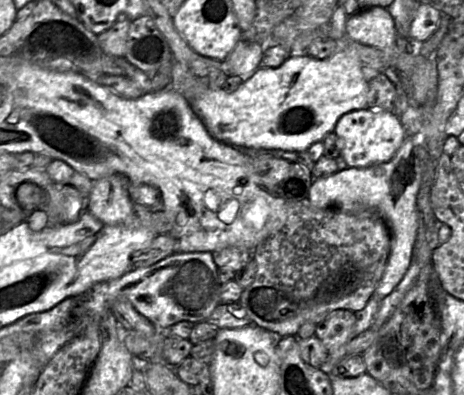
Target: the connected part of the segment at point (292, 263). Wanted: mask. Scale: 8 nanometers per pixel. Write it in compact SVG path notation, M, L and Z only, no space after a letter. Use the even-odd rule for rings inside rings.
M308 198L287 203L287 218L282 228L253 250L257 272L253 283L243 290L240 308L256 327L282 337L296 337L304 324L318 325L334 311L349 310L356 314L364 309L382 279L390 252L390 229L376 211L318 209Z

